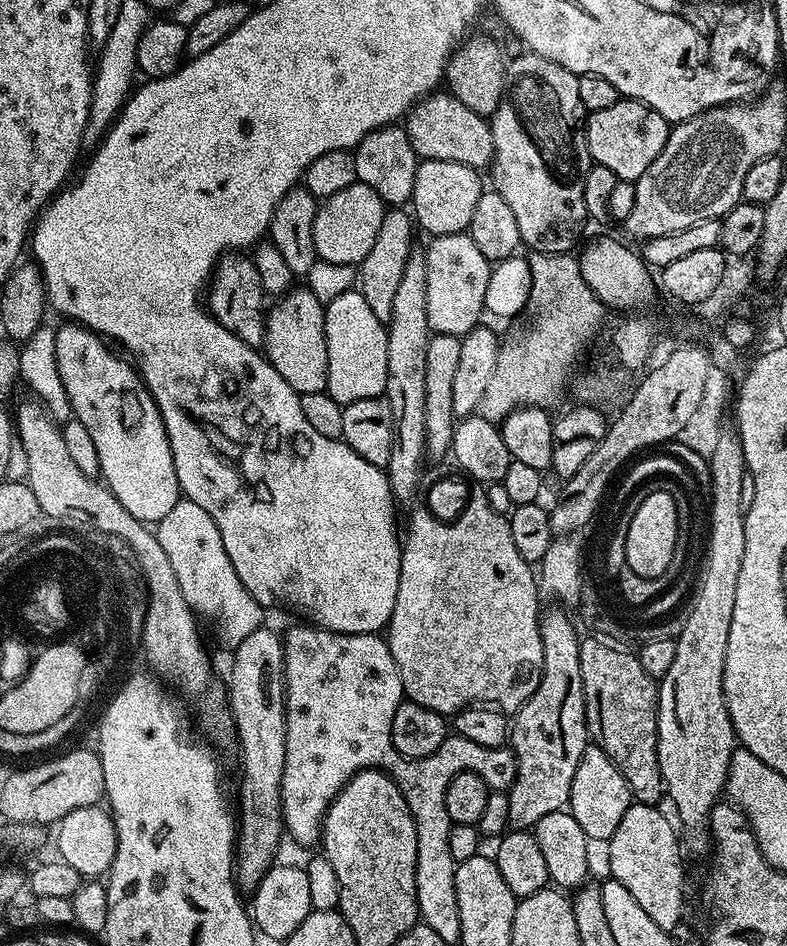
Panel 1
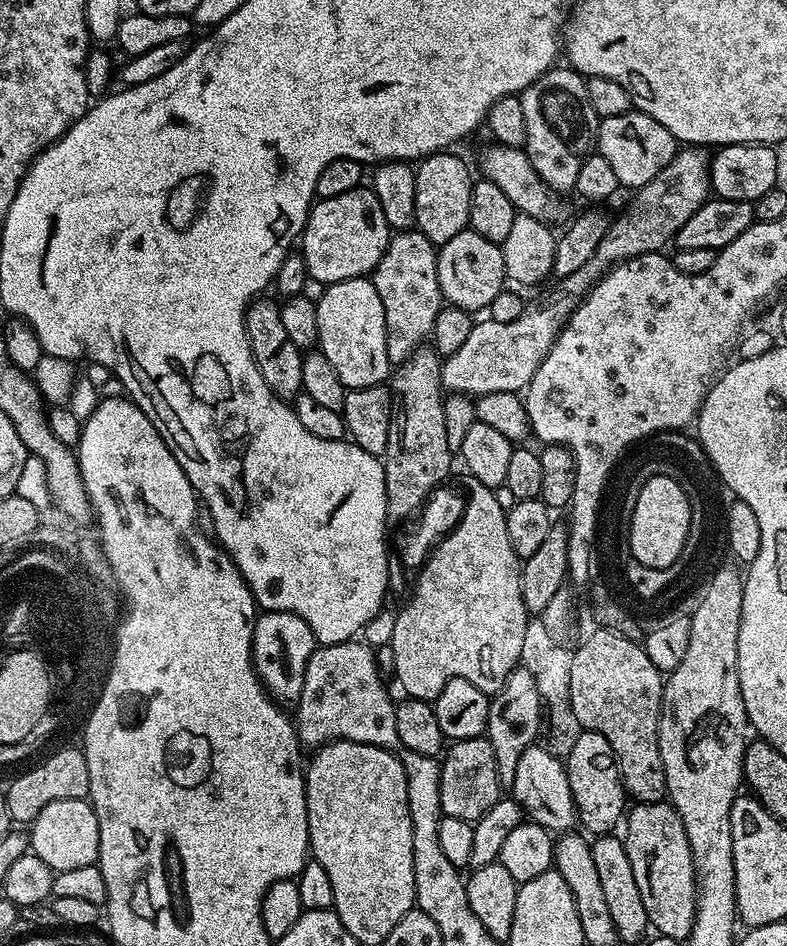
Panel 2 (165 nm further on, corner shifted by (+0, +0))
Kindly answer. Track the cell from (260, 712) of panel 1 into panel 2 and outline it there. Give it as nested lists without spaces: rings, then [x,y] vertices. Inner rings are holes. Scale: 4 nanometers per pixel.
[[[261,611],[256,618],[254,634],[252,635],[252,665],[256,667],[256,672],[260,676],[260,683],[268,690],[269,696],[281,706],[295,705],[299,701],[304,689],[304,679],[306,678],[306,666],[310,658],[316,652],[318,645],[314,638],[314,630],[298,614],[293,612],[265,612]]]

